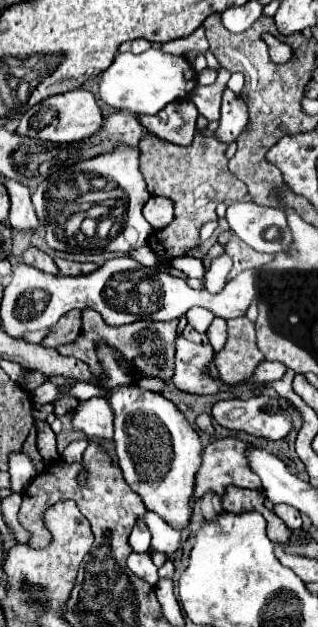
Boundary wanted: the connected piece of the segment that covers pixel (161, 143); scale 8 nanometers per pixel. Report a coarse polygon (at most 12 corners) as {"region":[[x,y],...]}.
{"region":[[196,132],[190,146],[152,134],[140,168],[176,218],[150,236],[168,266],[196,246],[218,204],[246,196],[228,144]]}

